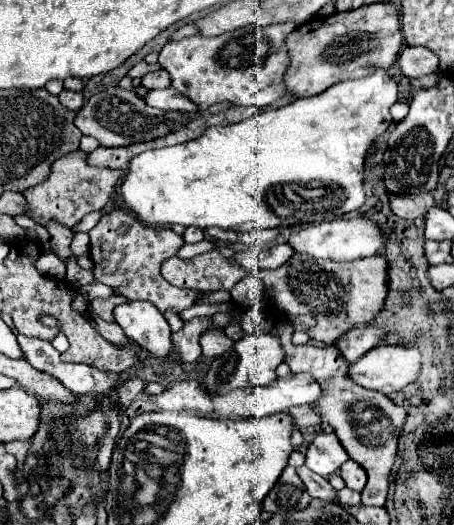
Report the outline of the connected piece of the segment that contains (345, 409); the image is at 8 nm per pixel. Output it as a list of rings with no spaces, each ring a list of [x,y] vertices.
[[[289,322],[276,324],[270,331],[281,338],[283,350],[285,350],[285,362],[289,364],[291,372],[309,372],[315,376],[317,382],[323,382],[323,398],[319,398],[319,406],[323,406],[321,420],[333,426],[337,438],[341,440],[343,448],[355,462],[359,462],[367,472],[367,484],[363,488],[363,500],[361,504],[369,506],[383,506],[387,498],[387,486],[389,486],[389,474],[391,466],[397,456],[397,440],[401,434],[401,428],[407,418],[407,410],[399,404],[395,404],[389,396],[381,392],[369,392],[349,378],[349,362],[343,358],[339,348],[333,346],[293,346],[291,344],[291,332],[293,326]]]

